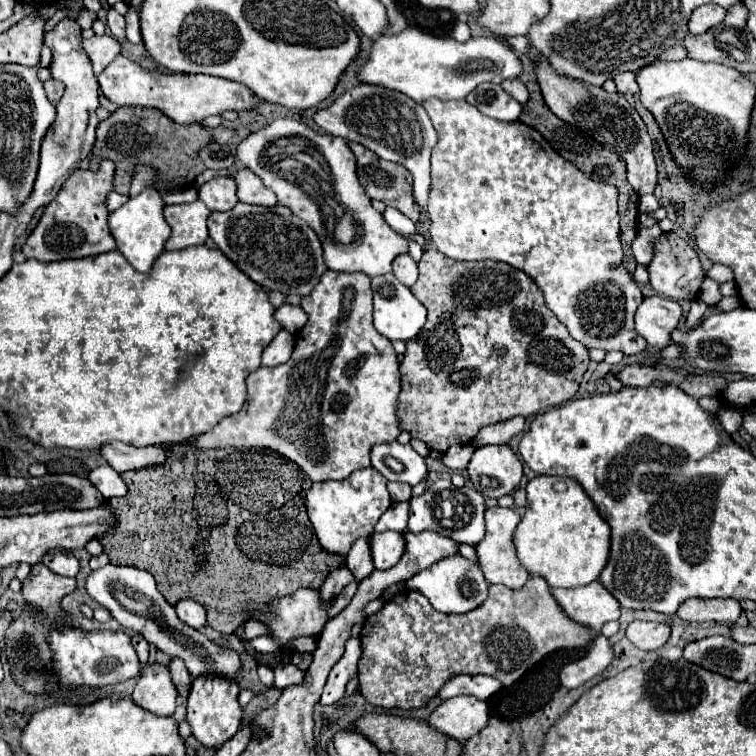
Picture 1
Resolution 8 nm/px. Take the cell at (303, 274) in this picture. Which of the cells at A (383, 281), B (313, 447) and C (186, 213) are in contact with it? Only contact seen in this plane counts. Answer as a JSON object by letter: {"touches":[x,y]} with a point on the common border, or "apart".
{"A":"apart","B":{"touches":[316,284]},"C":{"touches":[207,224]}}

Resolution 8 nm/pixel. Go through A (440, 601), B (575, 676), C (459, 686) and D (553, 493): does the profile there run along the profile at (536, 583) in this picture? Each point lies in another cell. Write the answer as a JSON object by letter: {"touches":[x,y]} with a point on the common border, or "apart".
{"A":{"touches":[445,612]},"B":{"touches":[593,642]},"C":{"touches":[470,673]},"D":{"touches":[542,577]}}

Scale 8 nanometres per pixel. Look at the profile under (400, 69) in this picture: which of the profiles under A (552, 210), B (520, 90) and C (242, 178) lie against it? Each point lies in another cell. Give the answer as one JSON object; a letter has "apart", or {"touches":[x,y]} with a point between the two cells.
{"A":{"touches":[442,99]},"B":{"touches":[509,79]},"C":"apart"}

